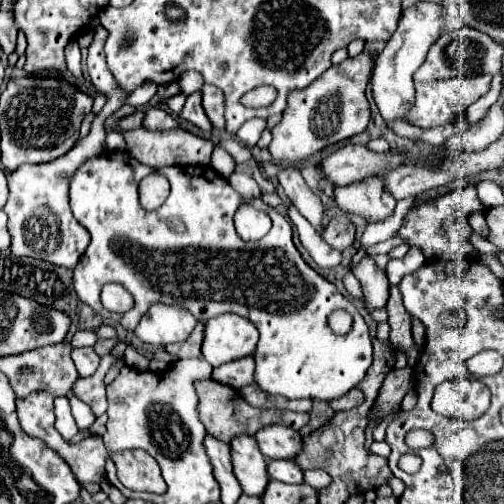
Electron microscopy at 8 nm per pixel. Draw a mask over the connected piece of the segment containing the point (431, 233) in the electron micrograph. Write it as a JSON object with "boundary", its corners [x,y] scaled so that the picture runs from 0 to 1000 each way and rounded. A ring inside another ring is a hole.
{"boundary":[[[927,367],[907,379],[891,379],[867,395],[851,395],[839,403],[823,403],[812,411],[812,423],[800,435],[796,454],[784,462],[784,470],[800,474],[812,490],[831,490],[847,518],[859,514],[915,514],[938,506],[938,486],[931,482],[935,446],[931,427],[938,419],[962,419],[954,399],[946,395],[942,371]],[[859,438],[859,446],[851,446]]]}

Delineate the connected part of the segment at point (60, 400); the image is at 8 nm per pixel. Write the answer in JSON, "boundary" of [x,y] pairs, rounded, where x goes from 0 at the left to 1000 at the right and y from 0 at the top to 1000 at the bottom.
{"boundary":[[[113,788],[109,792],[109,851],[121,859],[129,875],[141,875],[153,863],[153,843],[141,823],[141,804],[133,788]]]}

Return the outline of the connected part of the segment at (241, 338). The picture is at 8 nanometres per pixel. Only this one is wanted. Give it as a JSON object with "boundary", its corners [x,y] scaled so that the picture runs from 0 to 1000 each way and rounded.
{"boundary":[[[442,621],[407,637],[403,657],[403,708],[423,724],[442,724],[450,716],[502,704],[514,661],[498,637],[486,629]]]}

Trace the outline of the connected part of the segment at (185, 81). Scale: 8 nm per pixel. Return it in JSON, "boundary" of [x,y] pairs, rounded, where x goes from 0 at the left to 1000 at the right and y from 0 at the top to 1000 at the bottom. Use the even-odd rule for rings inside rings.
{"boundary":[[[371,141],[371,145],[363,145],[363,153],[355,153],[355,173],[359,173],[363,188],[379,188],[379,185],[395,181],[399,169],[403,169],[403,157],[387,141]]]}

